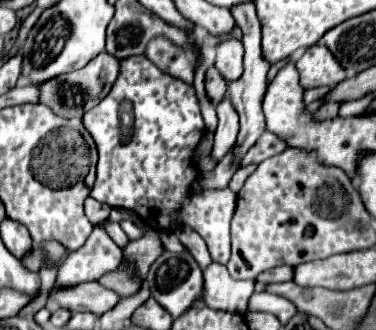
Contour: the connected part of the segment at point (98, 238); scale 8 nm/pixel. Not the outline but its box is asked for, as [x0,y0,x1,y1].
[54,228,122,286]

